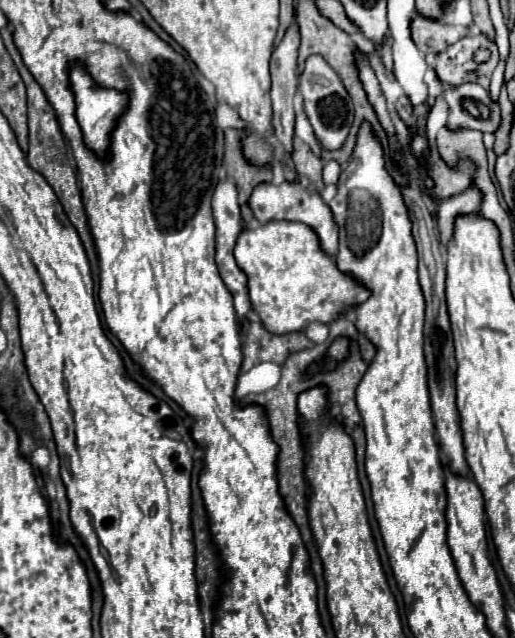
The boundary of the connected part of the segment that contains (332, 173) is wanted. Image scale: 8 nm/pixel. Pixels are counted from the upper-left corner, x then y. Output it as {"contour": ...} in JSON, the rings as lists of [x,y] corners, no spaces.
{"contour":[[[329,160],[323,168],[323,182],[325,184],[337,184],[339,182],[339,174],[341,174],[341,168],[335,160]]]}

